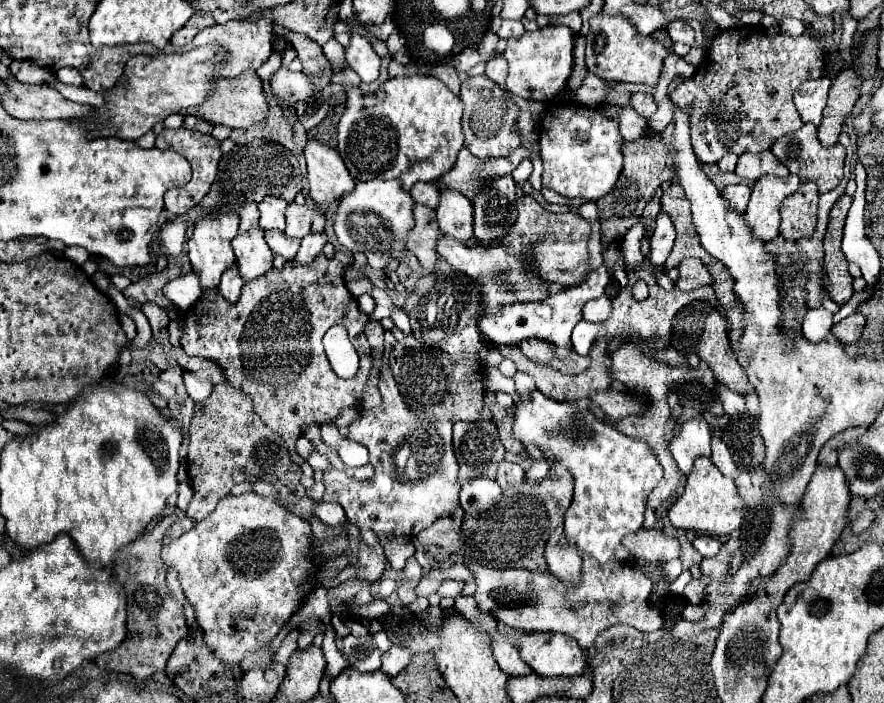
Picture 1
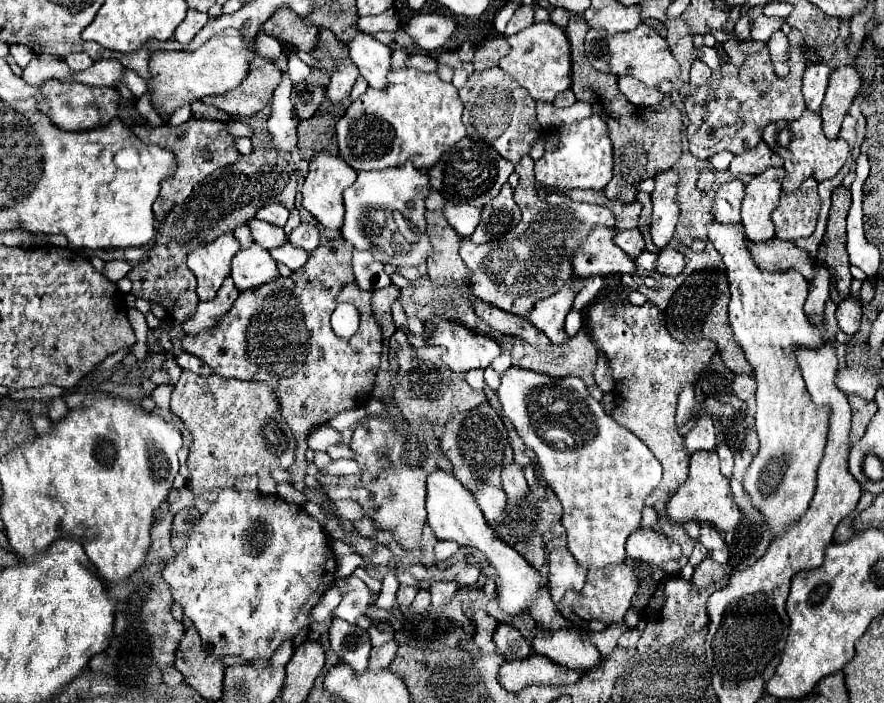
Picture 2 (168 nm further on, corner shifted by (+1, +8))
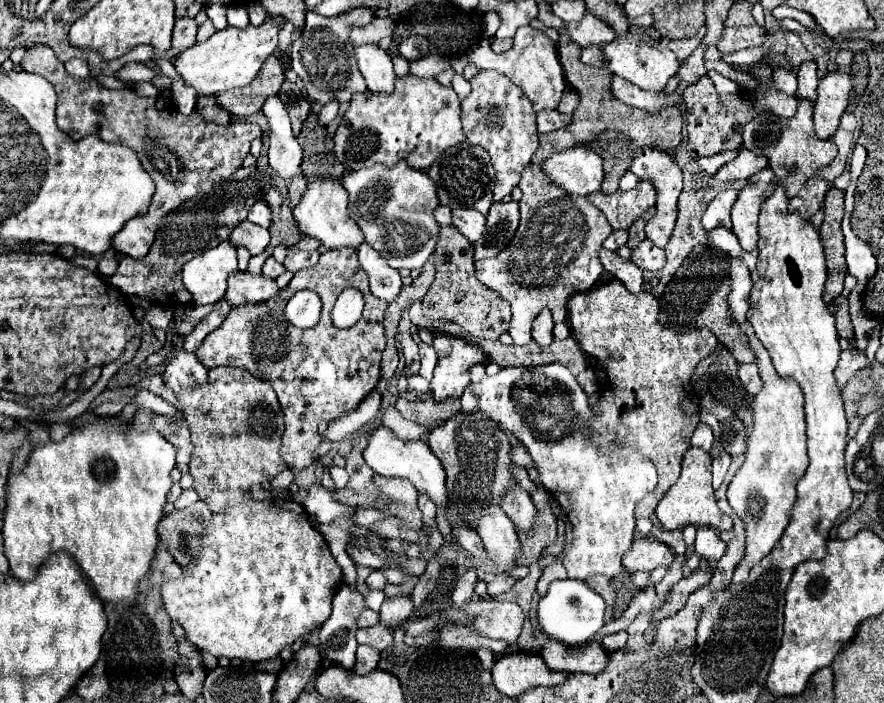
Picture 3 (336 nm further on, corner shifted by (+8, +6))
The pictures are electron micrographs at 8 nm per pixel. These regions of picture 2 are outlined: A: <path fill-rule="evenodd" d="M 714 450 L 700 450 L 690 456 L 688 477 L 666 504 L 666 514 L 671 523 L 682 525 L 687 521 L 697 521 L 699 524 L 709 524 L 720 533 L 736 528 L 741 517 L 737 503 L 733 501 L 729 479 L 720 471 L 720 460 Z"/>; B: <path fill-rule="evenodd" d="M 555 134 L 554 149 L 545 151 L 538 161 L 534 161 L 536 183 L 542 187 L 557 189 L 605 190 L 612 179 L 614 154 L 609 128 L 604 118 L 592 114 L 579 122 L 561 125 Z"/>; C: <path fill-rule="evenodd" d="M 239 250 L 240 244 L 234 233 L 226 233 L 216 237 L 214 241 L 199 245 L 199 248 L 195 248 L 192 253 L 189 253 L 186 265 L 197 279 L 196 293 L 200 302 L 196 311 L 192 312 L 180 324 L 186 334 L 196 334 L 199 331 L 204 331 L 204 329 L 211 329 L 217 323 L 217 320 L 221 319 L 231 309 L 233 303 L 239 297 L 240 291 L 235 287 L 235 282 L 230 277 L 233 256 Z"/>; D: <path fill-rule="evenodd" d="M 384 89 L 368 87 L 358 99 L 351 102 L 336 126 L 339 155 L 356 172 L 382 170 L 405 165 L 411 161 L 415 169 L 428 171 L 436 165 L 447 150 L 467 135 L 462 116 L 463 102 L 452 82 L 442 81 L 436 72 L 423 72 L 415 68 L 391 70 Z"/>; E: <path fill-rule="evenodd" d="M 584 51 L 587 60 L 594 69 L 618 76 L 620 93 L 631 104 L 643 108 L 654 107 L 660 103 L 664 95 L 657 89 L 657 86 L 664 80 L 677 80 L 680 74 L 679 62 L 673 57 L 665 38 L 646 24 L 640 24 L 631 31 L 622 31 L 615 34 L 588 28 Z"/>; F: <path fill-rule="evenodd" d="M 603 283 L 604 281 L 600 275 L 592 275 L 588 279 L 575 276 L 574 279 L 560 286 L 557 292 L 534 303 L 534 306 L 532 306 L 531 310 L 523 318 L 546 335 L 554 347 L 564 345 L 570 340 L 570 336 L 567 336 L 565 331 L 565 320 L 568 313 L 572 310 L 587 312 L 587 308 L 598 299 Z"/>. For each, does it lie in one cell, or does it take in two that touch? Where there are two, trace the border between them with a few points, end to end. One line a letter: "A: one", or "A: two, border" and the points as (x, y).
A: one
B: one
C: two, border (229, 276), (222, 282), (218, 291), (210, 300), (200, 302)
D: one
E: two, border (618, 77), (622, 74), (629, 74), (648, 86), (656, 88)
F: two, border (587, 279), (572, 300), (572, 309)

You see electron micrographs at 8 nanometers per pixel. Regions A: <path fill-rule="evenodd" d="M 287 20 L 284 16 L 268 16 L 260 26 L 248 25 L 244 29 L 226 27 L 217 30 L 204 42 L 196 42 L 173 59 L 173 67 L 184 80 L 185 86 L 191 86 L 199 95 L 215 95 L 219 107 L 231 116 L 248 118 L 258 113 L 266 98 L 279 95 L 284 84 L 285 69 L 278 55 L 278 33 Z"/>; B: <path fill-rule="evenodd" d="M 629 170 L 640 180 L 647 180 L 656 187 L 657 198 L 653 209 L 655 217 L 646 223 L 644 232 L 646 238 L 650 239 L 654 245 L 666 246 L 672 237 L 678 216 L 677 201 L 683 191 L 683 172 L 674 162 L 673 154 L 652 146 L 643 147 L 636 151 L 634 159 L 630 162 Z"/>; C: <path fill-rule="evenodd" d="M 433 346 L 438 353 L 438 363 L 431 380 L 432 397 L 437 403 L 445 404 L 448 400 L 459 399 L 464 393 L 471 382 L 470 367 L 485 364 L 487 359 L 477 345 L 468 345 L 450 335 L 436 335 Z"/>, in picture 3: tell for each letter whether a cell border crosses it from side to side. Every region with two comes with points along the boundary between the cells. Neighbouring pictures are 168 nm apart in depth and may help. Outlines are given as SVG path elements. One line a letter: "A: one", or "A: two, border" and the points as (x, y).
A: two, border (277, 53), (273, 53), (263, 63), (252, 80), (246, 85), (224, 90), (217, 96)
B: one
C: one

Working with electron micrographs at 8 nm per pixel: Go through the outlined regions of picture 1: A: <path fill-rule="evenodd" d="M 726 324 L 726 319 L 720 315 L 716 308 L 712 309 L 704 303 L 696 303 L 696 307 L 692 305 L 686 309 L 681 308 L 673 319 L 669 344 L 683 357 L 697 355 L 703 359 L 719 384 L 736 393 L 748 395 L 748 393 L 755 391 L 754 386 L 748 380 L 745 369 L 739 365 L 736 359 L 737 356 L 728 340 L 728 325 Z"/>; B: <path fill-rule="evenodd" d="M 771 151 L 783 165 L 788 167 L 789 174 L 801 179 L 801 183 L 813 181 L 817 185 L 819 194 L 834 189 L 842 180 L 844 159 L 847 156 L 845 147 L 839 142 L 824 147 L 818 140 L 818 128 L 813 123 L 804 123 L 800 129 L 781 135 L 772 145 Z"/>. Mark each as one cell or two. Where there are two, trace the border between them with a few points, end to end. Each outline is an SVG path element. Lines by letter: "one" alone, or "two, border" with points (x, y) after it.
A: one
B: one

